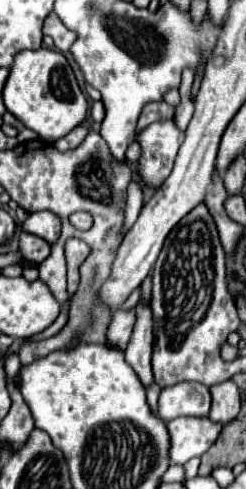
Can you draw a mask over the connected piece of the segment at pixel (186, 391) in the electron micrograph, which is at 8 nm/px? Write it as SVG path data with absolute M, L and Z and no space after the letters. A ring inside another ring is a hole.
M182 383L182 385L172 385L170 389L162 389L160 401L158 401L158 417L164 421L176 419L176 417L208 417L212 405L210 389L198 383Z

